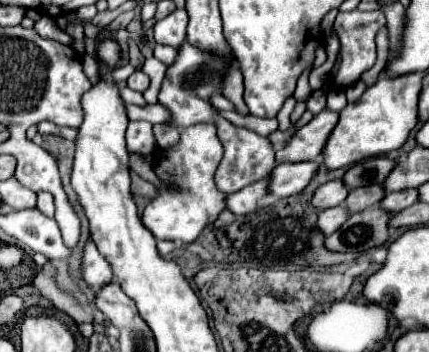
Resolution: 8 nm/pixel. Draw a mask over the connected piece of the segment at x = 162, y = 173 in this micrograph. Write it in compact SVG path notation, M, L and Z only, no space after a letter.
M215 122L193 124L179 134L179 142L167 150L157 148L153 154L153 170L159 180L171 188L157 188L157 196L143 212L143 224L157 240L173 240L177 244L195 242L207 224L213 224L227 208L221 190L215 186L215 170L221 162L223 146L217 138Z

